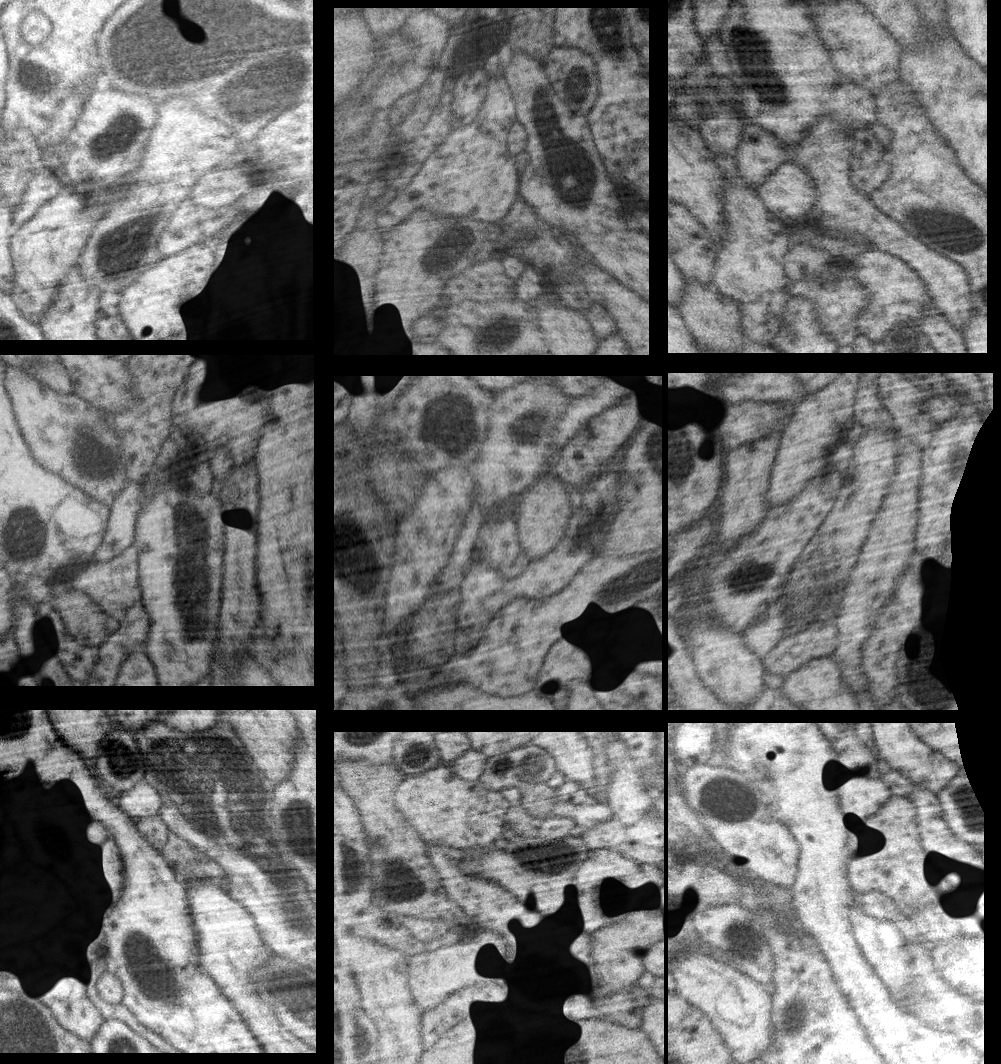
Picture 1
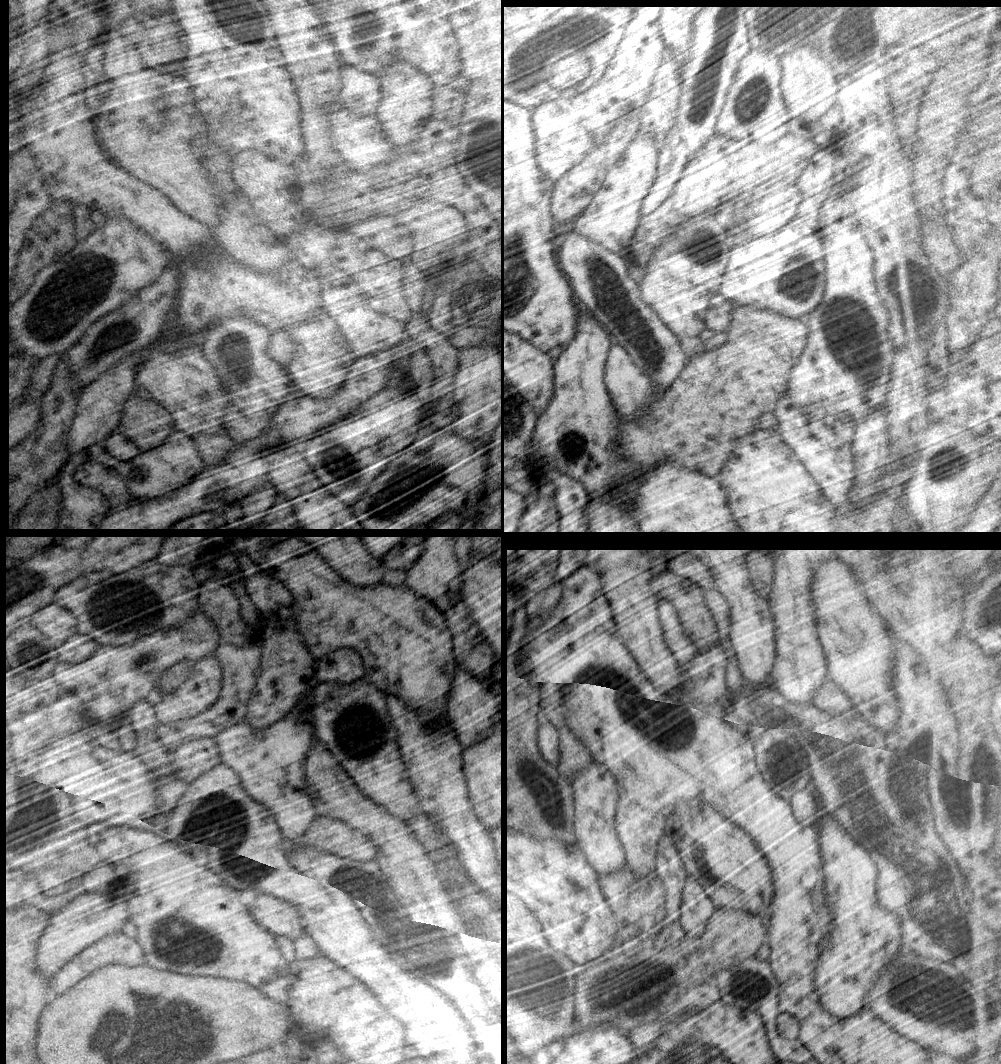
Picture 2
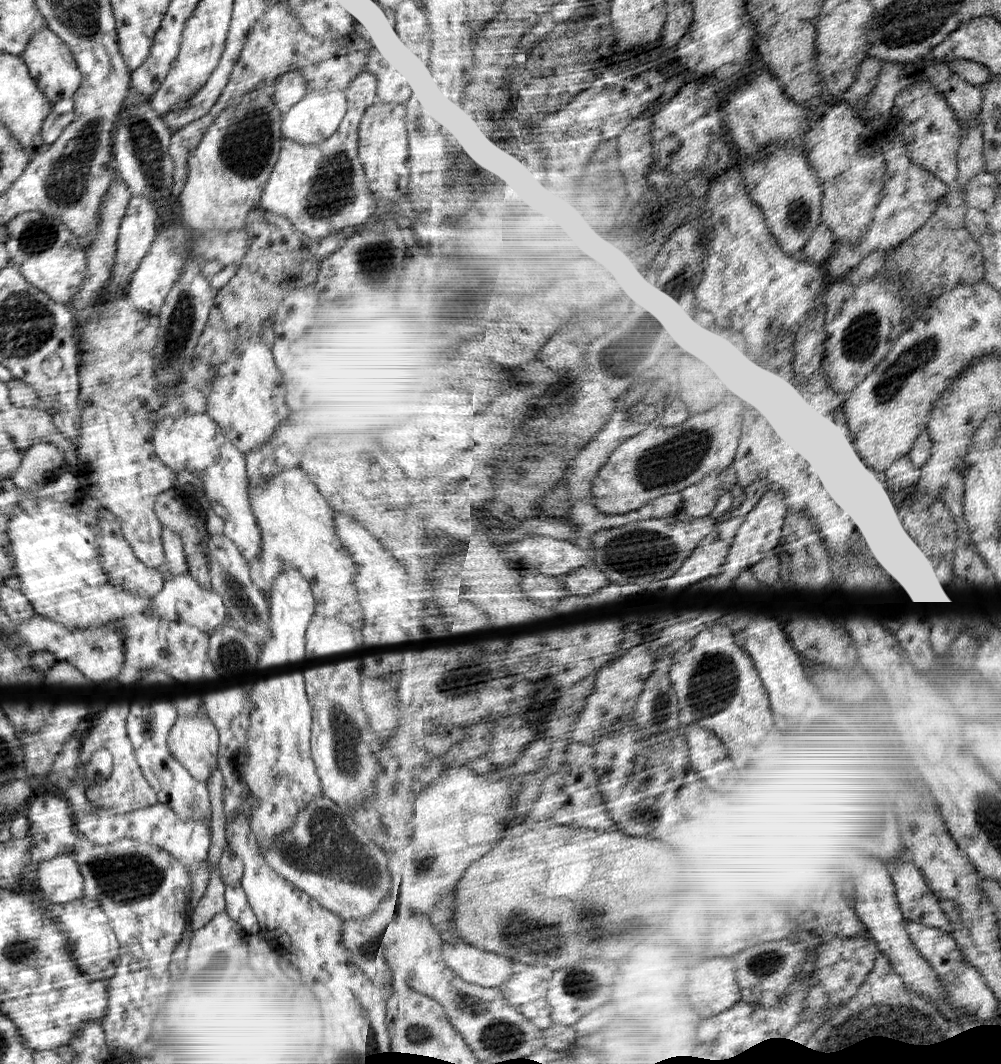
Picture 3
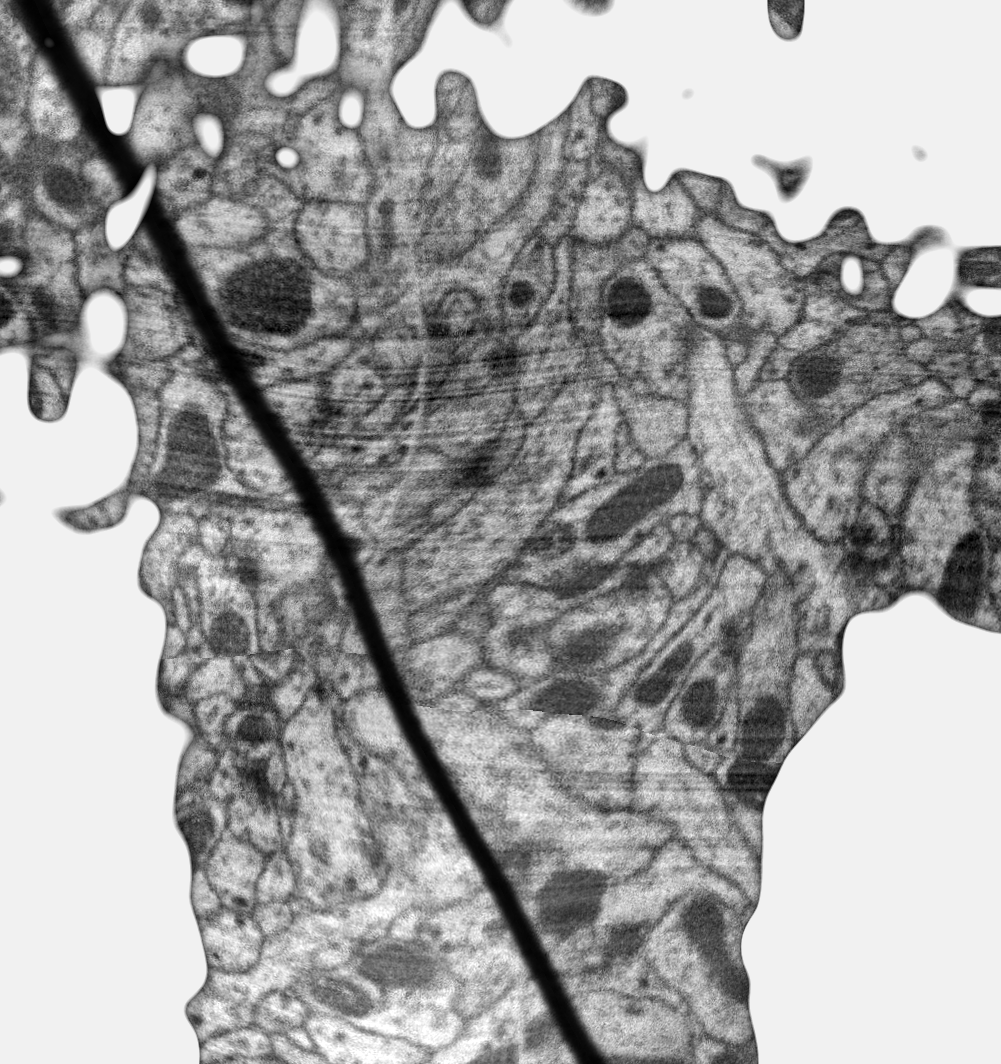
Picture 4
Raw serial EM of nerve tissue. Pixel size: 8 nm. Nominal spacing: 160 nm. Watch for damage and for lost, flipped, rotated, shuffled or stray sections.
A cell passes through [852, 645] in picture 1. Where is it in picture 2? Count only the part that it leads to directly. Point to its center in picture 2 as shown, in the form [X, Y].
[481, 399]

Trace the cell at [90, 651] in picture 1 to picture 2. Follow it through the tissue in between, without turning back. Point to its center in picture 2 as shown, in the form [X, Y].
[674, 635]

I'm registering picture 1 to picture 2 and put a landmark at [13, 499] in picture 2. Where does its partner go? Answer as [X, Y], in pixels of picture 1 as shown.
[403, 619]

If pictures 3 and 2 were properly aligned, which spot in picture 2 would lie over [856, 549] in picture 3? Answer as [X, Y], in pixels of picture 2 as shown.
[366, 613]

